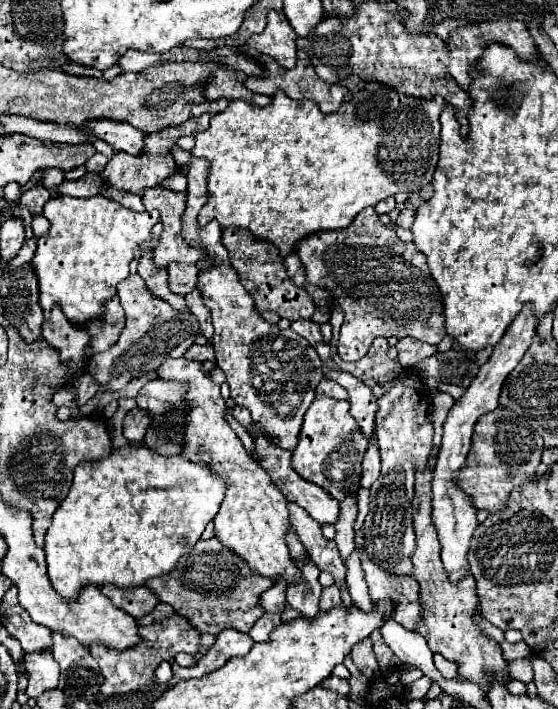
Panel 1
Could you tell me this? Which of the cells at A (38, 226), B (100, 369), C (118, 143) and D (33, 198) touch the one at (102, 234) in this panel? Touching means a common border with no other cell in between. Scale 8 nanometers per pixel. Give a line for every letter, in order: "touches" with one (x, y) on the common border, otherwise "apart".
A: touches (48, 226)
B: touches (121, 281)
C: apart
D: touches (45, 203)

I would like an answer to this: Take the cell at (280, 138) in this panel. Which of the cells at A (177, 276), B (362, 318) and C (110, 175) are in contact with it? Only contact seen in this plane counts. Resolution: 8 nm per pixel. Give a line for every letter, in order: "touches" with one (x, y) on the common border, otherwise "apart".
A: apart
B: touches (331, 229)
C: touches (206, 128)

